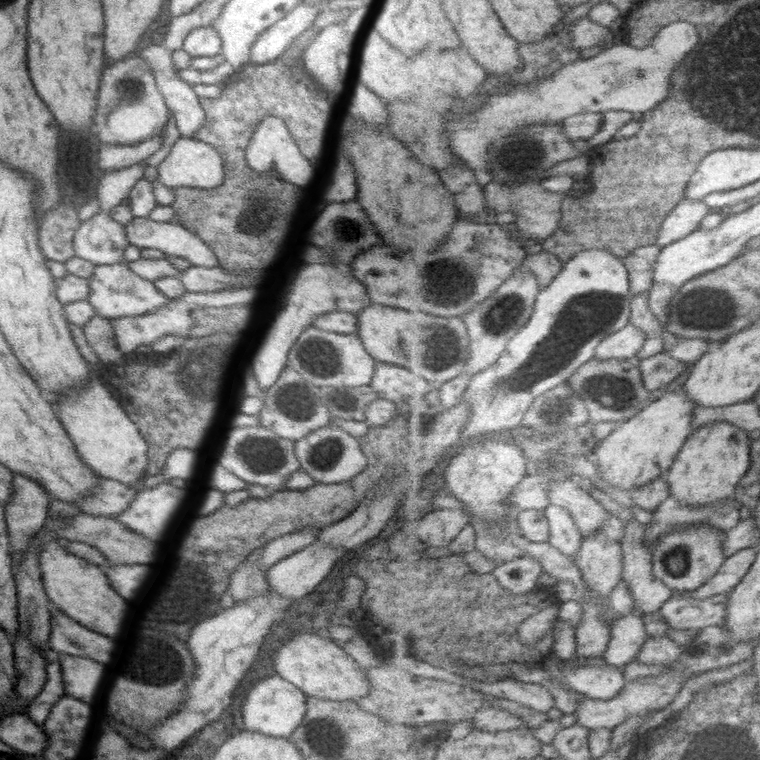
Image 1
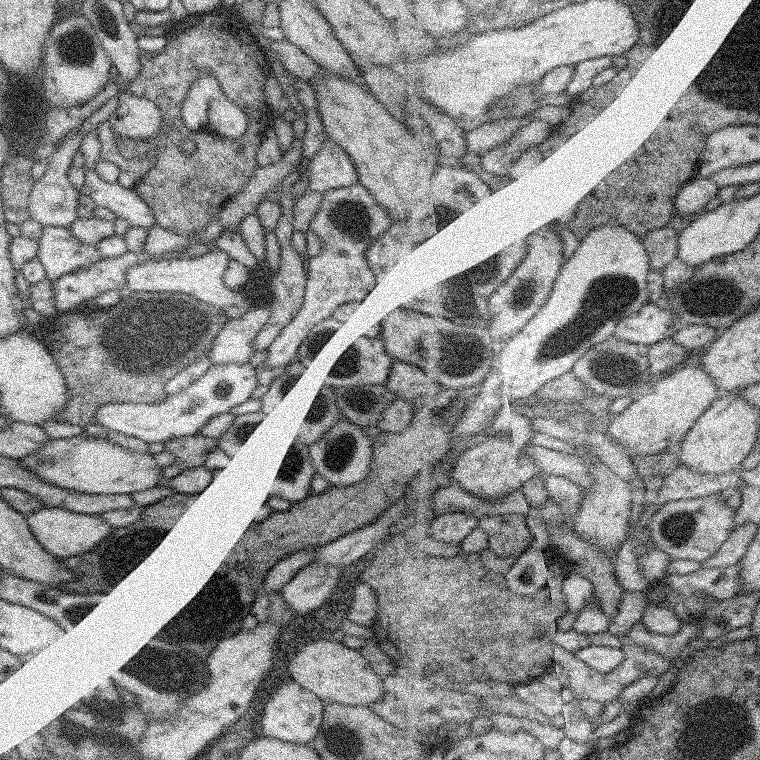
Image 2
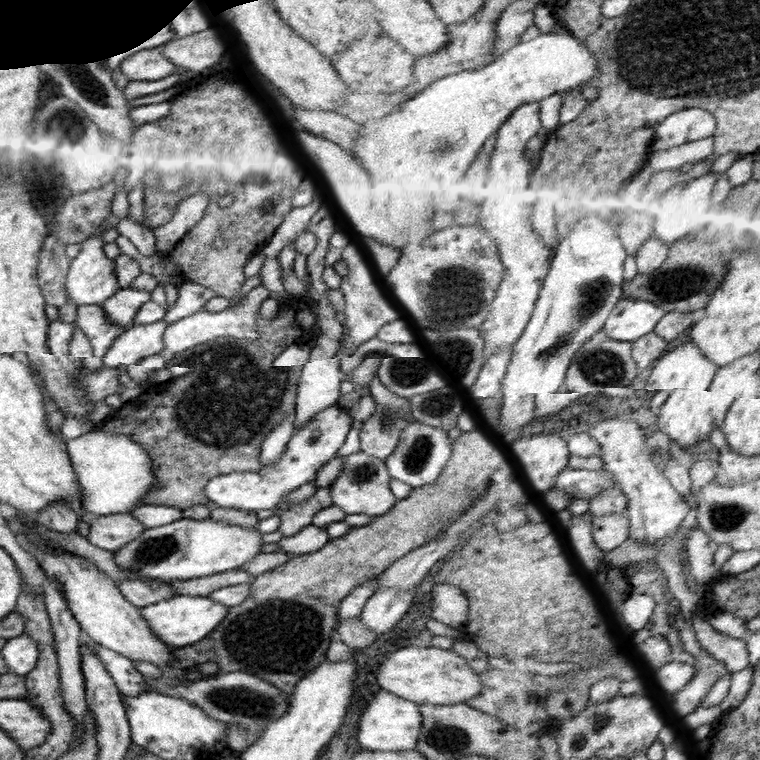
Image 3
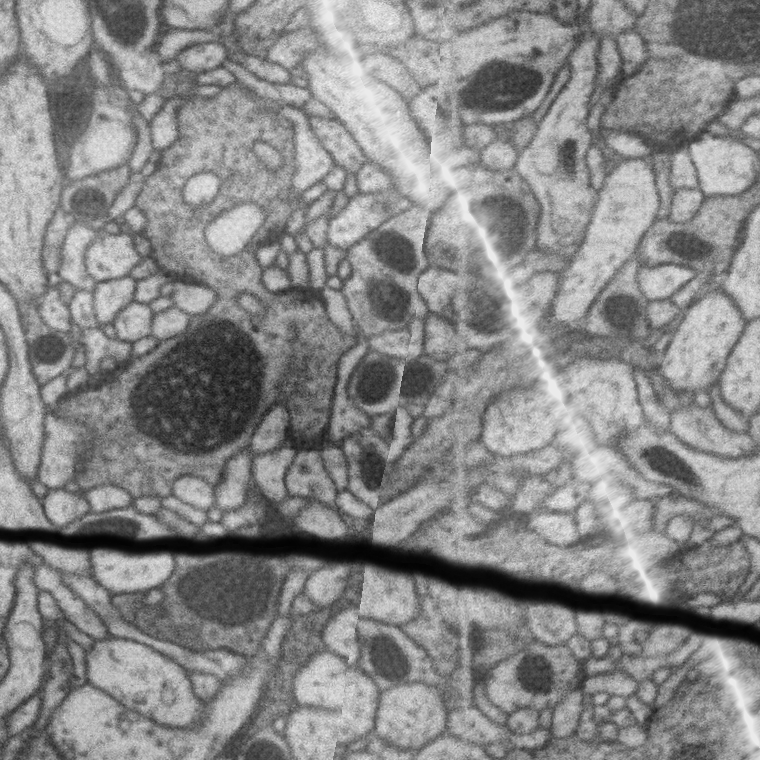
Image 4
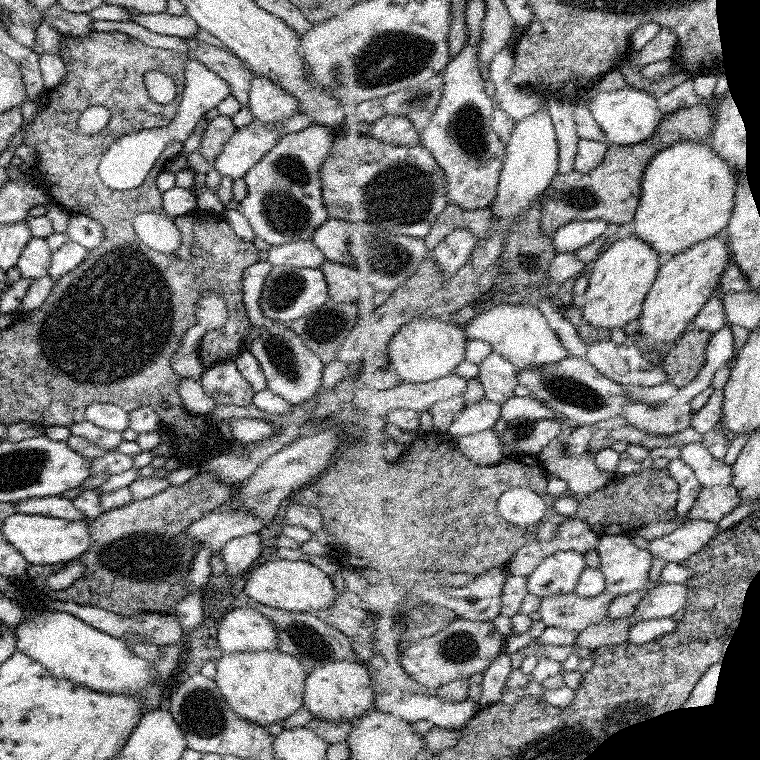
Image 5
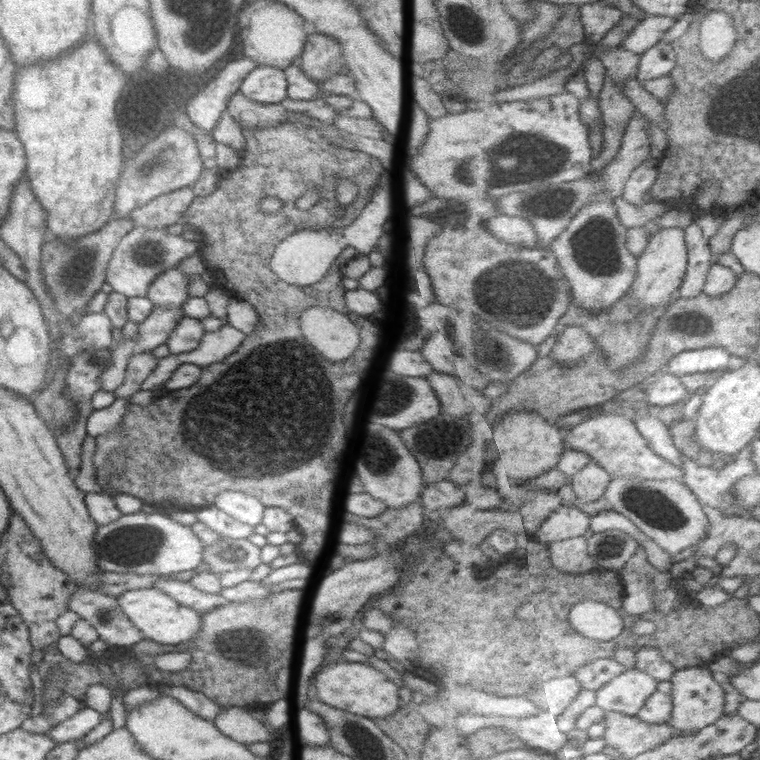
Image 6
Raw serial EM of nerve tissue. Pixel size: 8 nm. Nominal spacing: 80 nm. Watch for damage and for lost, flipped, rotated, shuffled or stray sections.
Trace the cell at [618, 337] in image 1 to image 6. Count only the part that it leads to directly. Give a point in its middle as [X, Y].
[715, 358]

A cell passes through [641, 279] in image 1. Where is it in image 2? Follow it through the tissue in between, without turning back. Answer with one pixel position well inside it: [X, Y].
[663, 246]

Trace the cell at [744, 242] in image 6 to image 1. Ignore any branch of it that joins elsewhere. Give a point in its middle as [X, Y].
[704, 251]

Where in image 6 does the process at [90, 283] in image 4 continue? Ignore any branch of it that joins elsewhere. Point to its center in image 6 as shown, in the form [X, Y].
[143, 253]

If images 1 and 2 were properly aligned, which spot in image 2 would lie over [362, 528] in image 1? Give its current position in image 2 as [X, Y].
[374, 533]

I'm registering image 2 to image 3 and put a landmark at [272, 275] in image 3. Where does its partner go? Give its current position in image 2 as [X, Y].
[238, 235]

